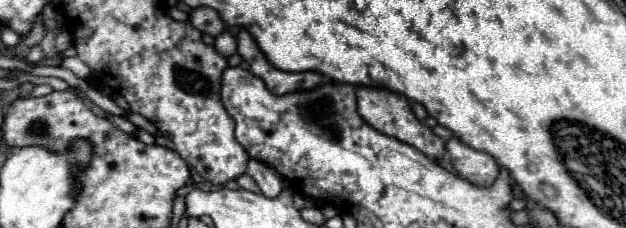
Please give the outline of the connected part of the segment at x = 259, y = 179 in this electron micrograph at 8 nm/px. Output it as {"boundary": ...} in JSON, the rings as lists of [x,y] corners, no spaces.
{"boundary":[[[249,159],[247,175],[255,179],[261,193],[267,195],[267,197],[277,197],[285,187],[283,179],[279,177],[279,173],[275,173],[275,169],[271,169],[267,163],[261,163],[261,161],[255,161],[255,159]]]}

